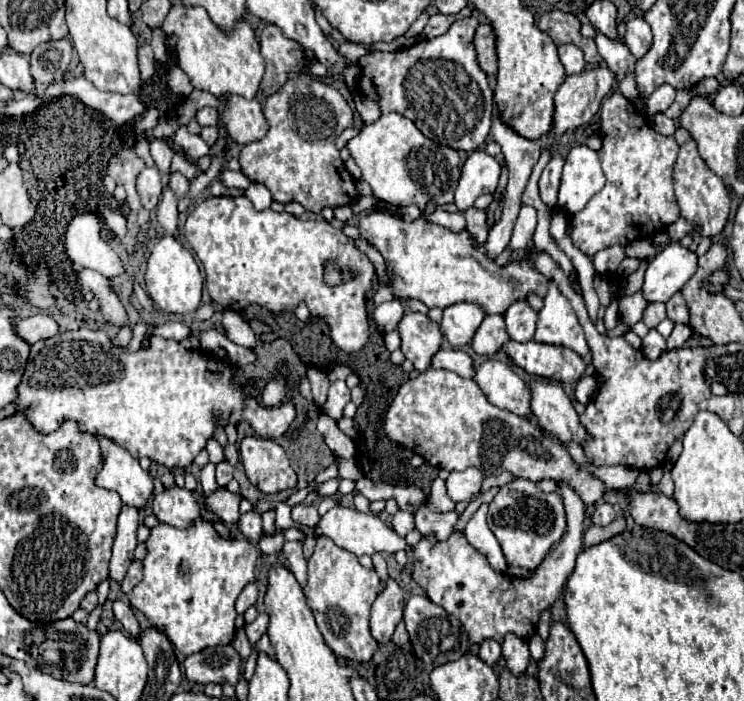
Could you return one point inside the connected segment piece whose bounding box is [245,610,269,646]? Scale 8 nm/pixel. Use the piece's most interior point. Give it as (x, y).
(254, 631)

